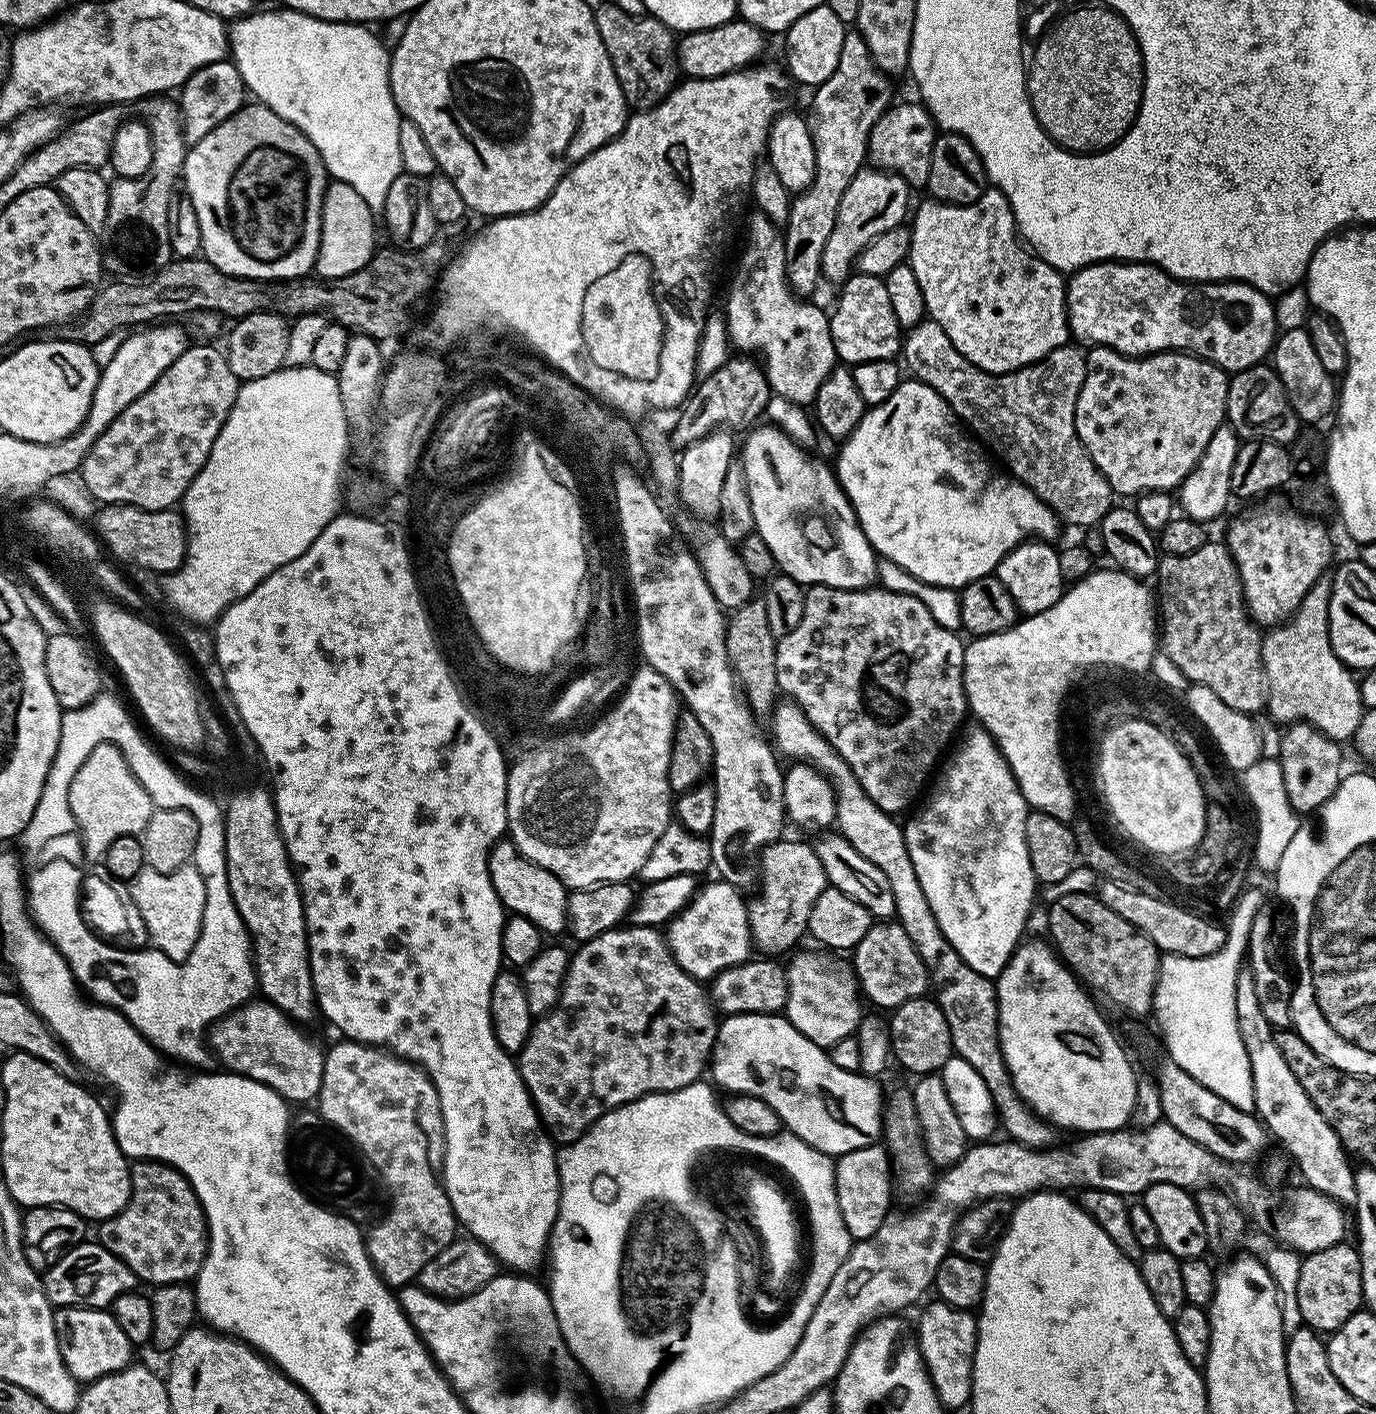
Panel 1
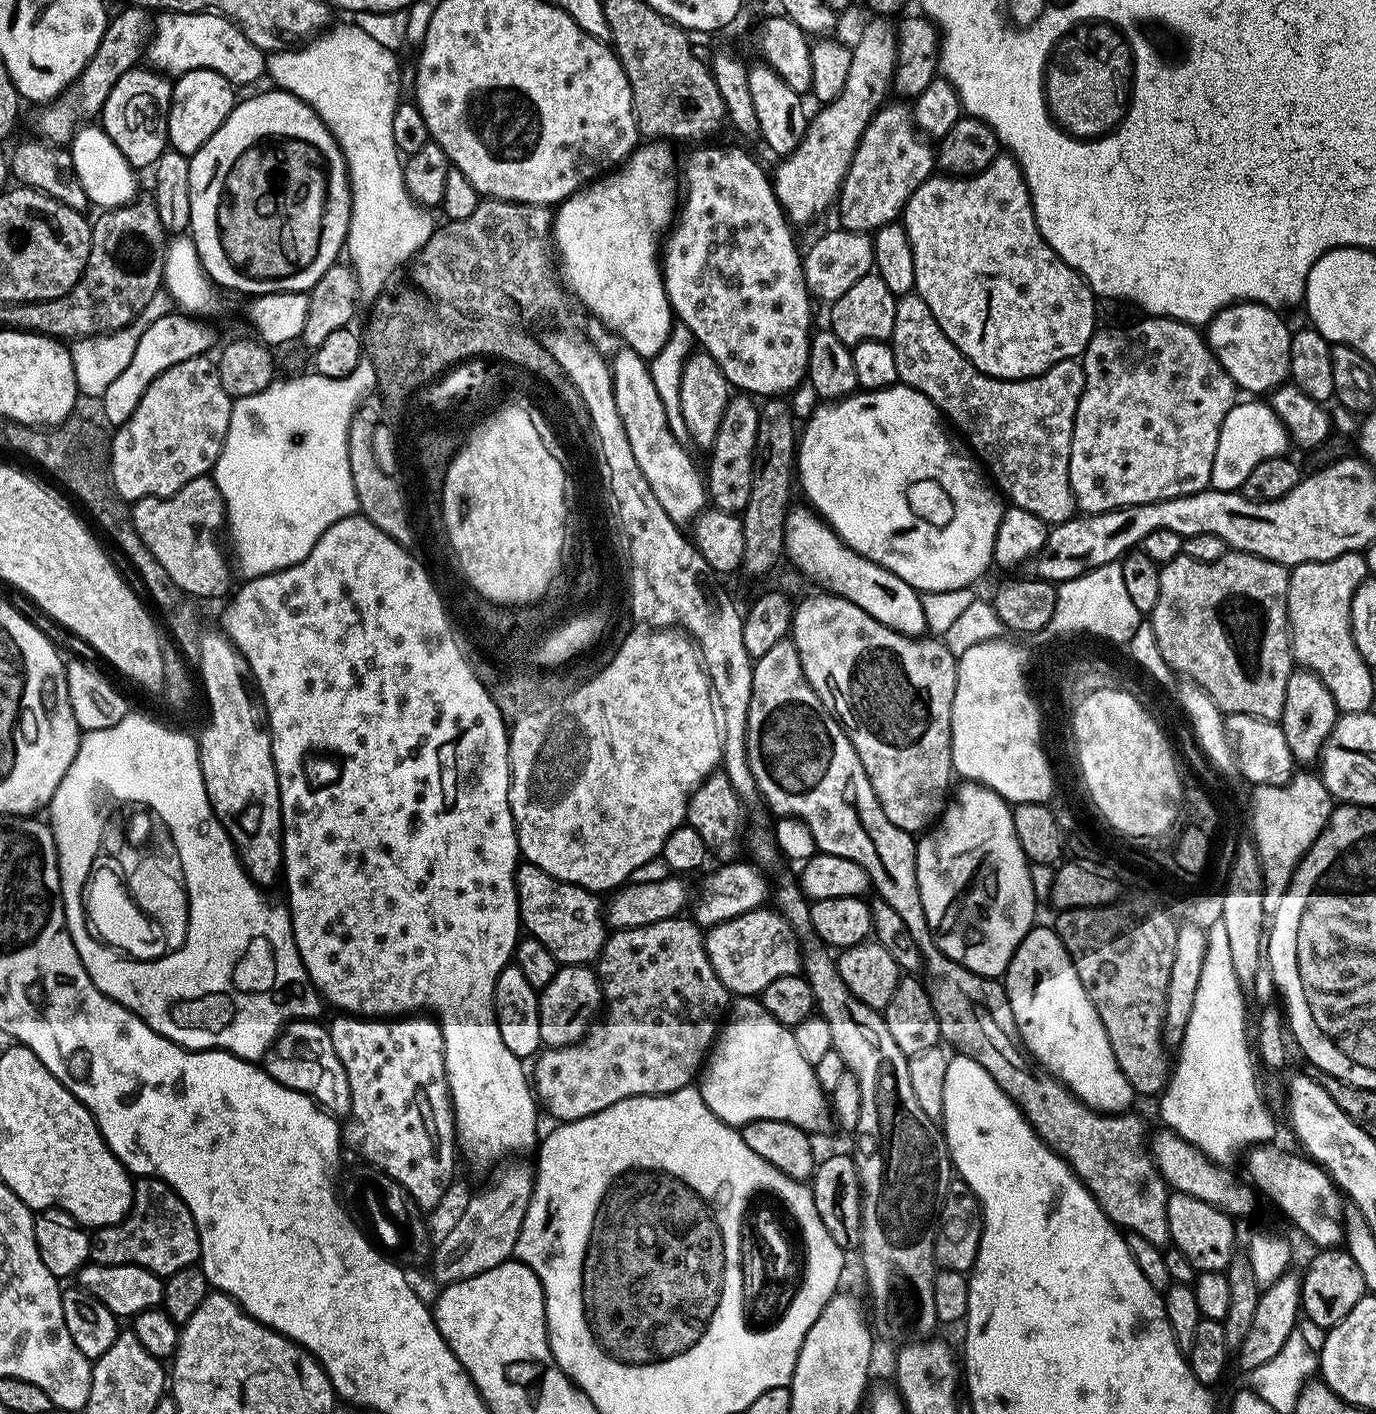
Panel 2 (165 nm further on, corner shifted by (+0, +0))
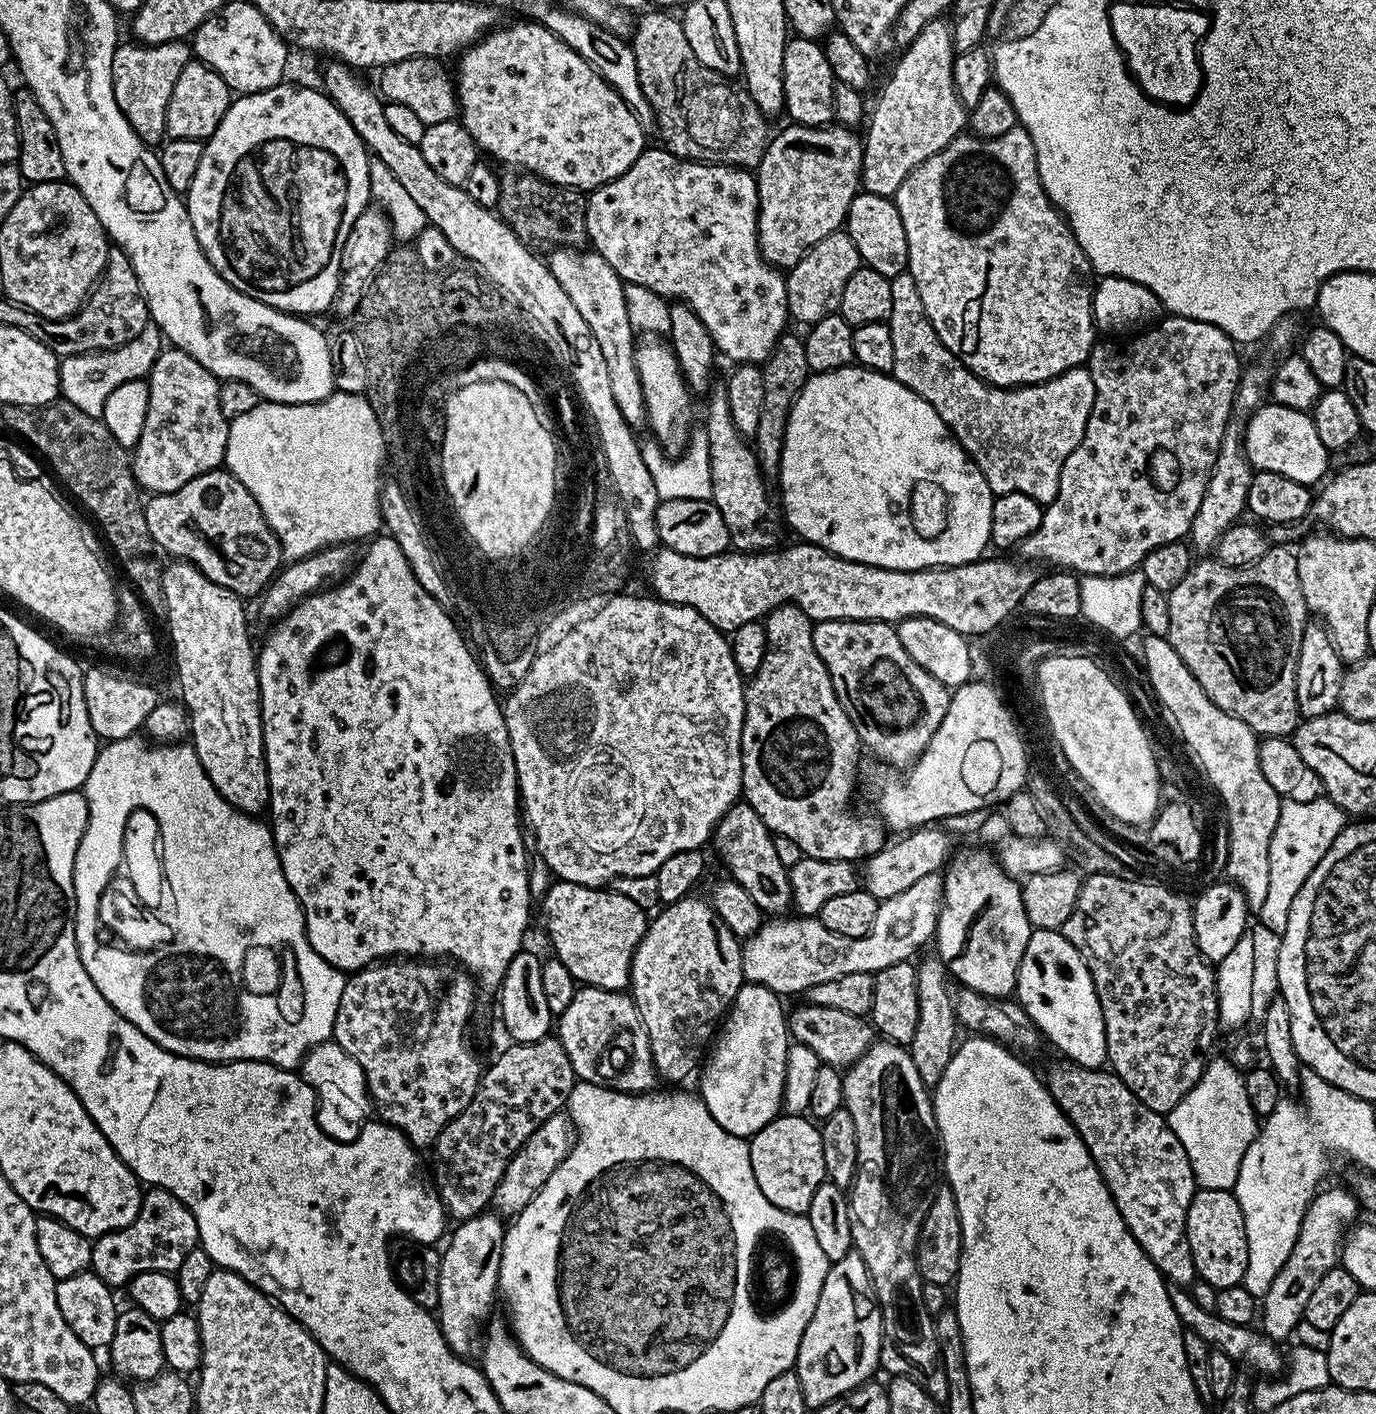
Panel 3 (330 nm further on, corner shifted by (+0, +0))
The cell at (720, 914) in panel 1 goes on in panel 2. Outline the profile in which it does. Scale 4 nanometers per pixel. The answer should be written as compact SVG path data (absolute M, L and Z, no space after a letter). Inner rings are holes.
M767 907L756 908L707 929L704 945L718 978L729 993L737 997L755 997L764 992L774 978L795 976L802 968L802 945L796 931L779 912Z

